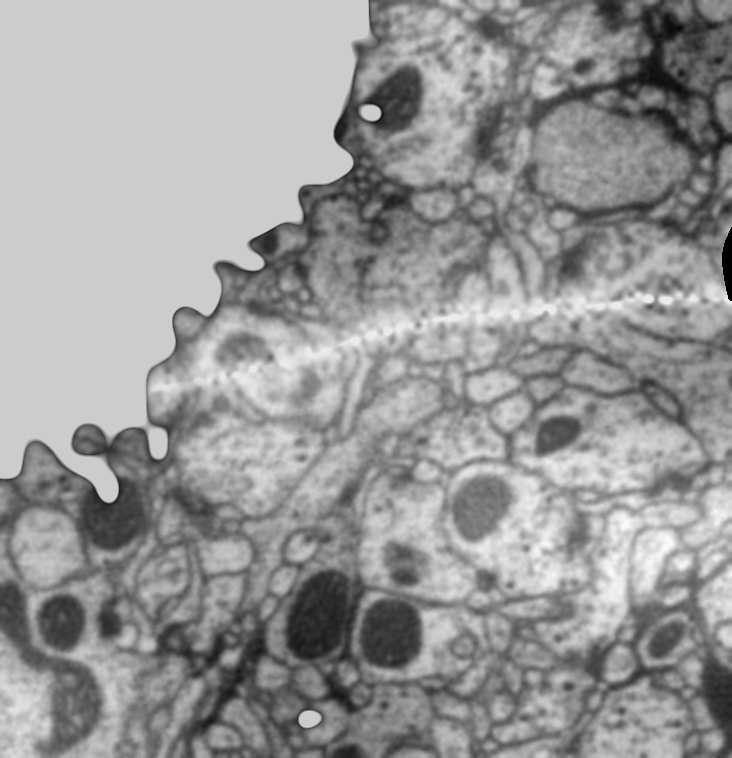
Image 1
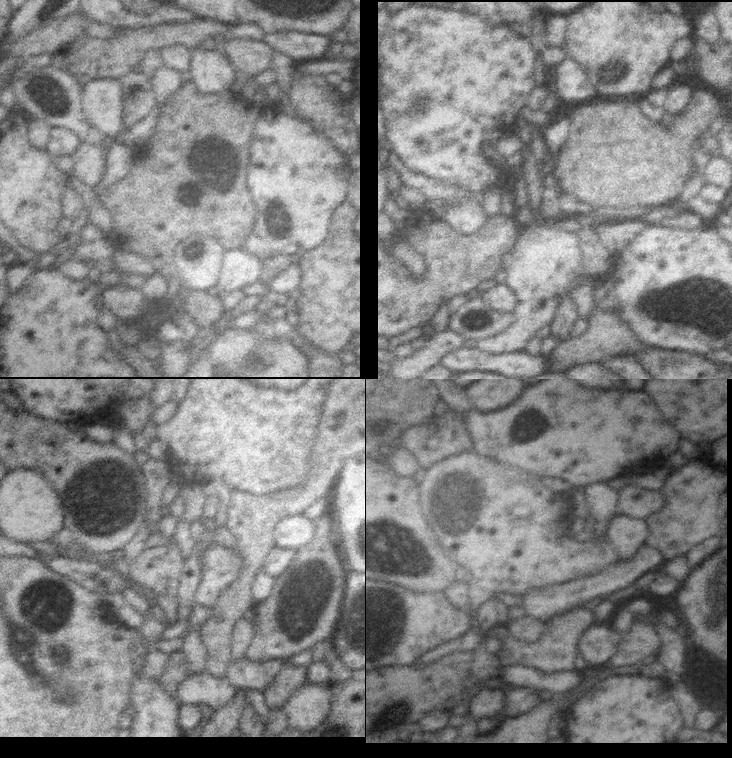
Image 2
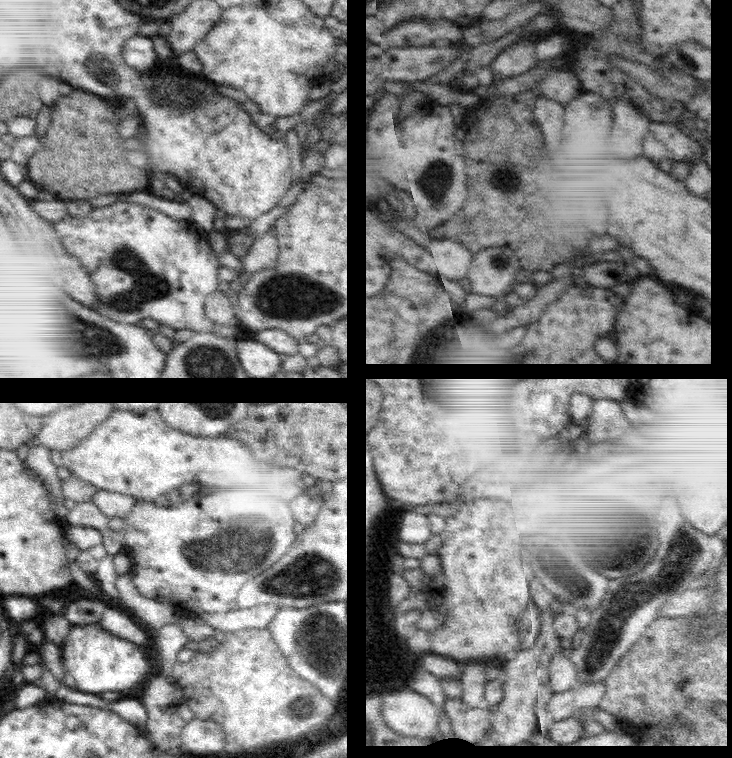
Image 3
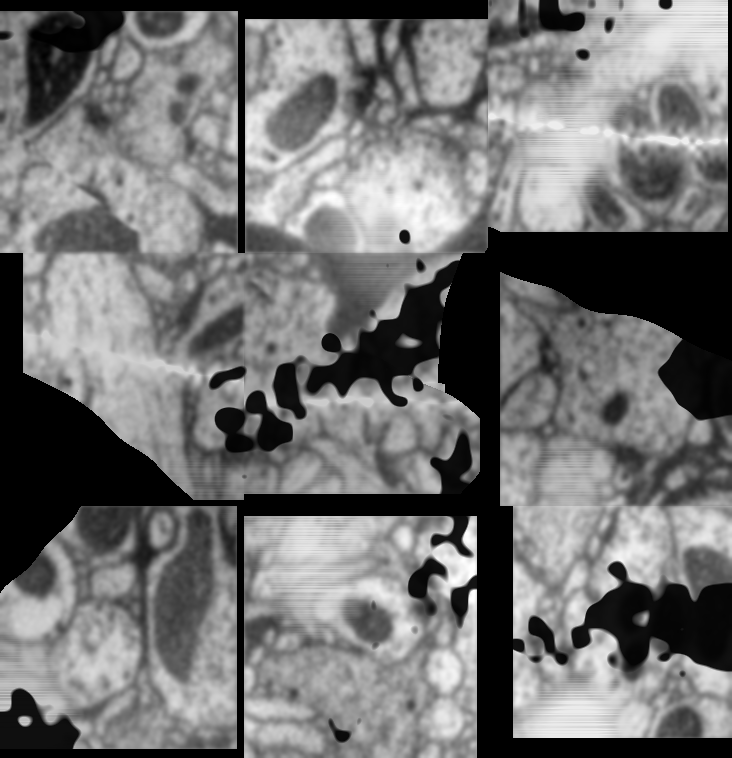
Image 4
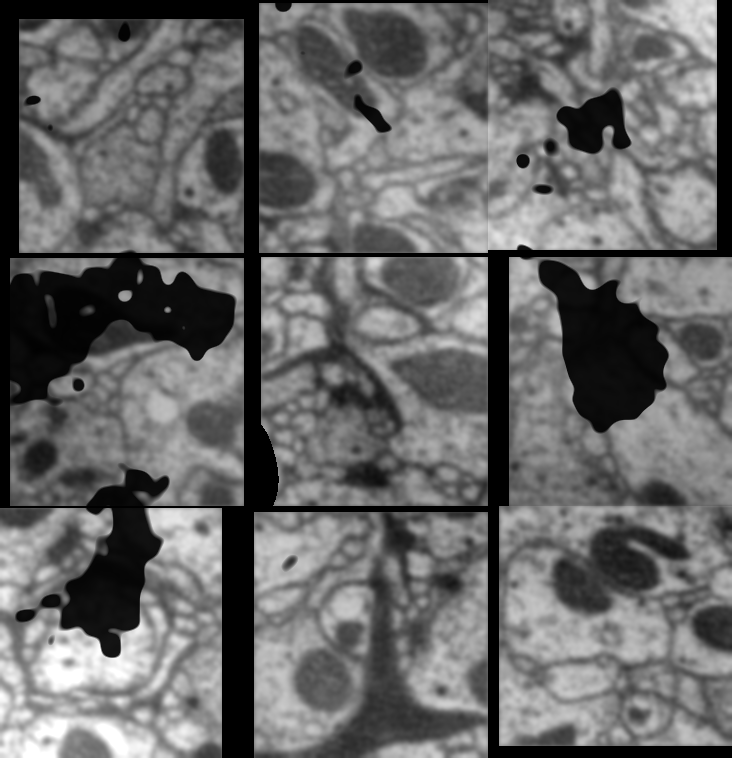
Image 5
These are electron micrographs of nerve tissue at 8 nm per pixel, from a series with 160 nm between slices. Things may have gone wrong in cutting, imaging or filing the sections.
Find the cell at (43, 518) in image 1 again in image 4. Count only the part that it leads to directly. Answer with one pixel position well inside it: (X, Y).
(549, 207)

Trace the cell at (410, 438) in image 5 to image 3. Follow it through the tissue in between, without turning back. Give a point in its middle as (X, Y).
(207, 141)

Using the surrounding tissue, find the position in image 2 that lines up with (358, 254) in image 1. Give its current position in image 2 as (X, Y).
(382, 253)

